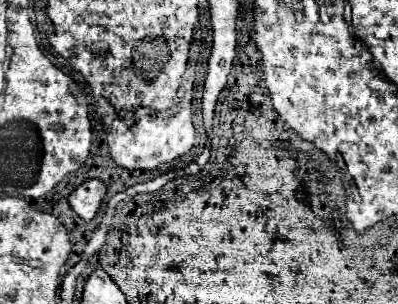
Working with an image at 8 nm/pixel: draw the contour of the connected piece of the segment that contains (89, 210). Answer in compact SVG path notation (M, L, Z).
M87 180L69 194L69 206L83 218L93 220L101 200L105 198L105 184L101 180Z

